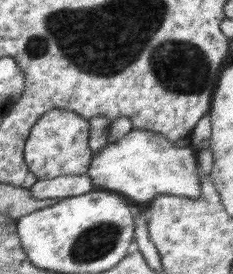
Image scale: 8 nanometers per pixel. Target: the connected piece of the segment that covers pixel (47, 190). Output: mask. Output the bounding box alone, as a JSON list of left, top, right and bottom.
[31,174,94,201]

